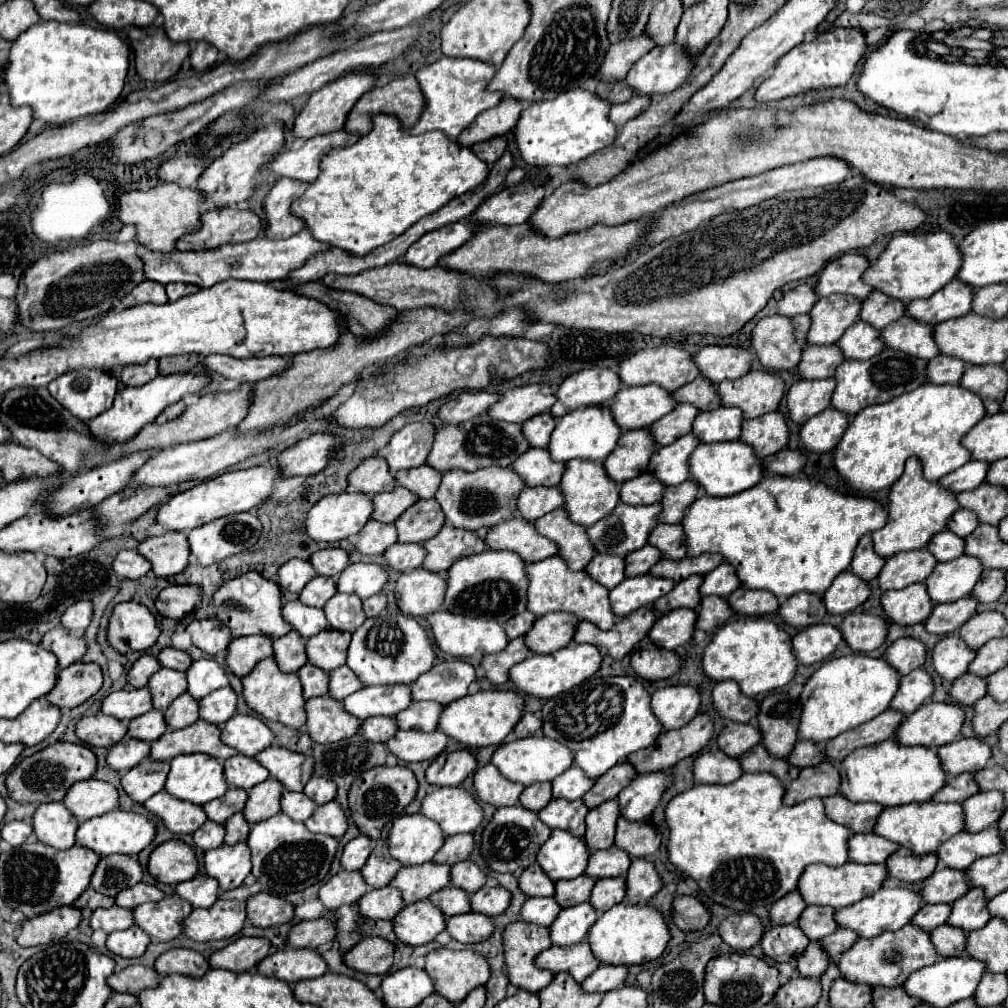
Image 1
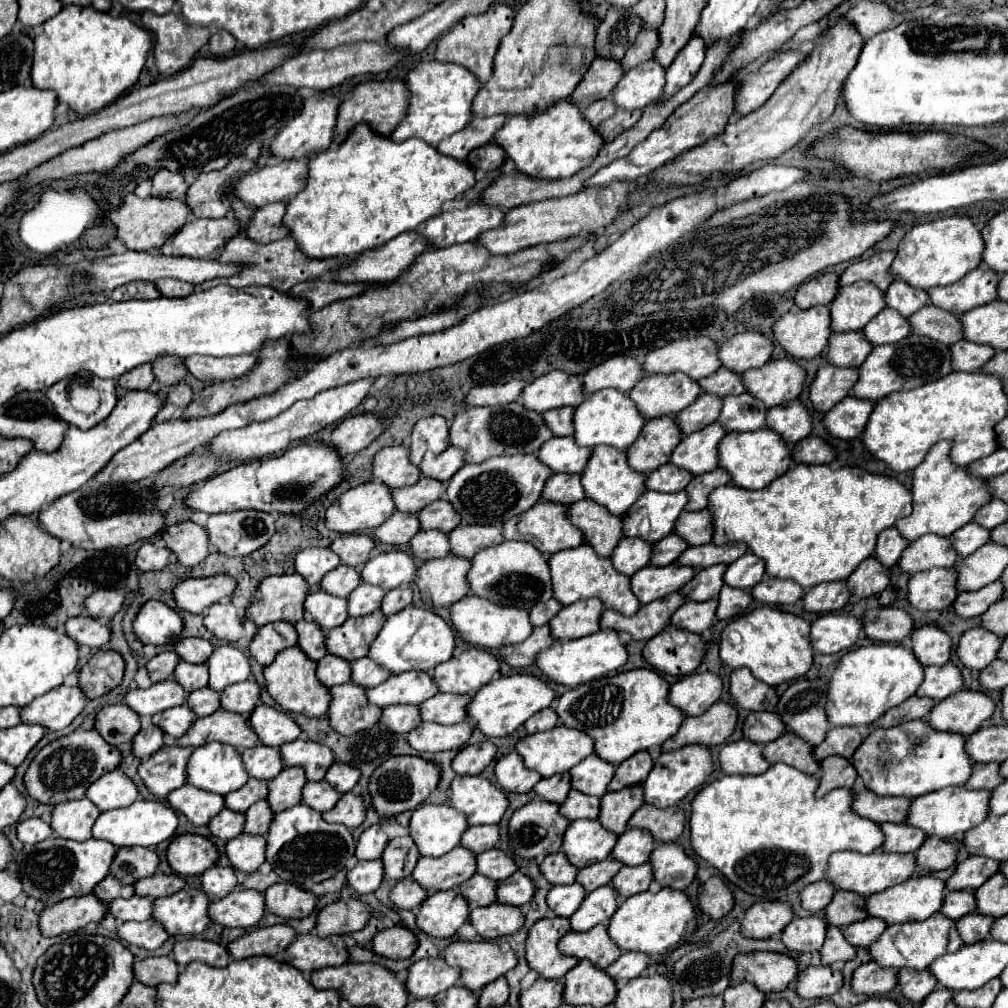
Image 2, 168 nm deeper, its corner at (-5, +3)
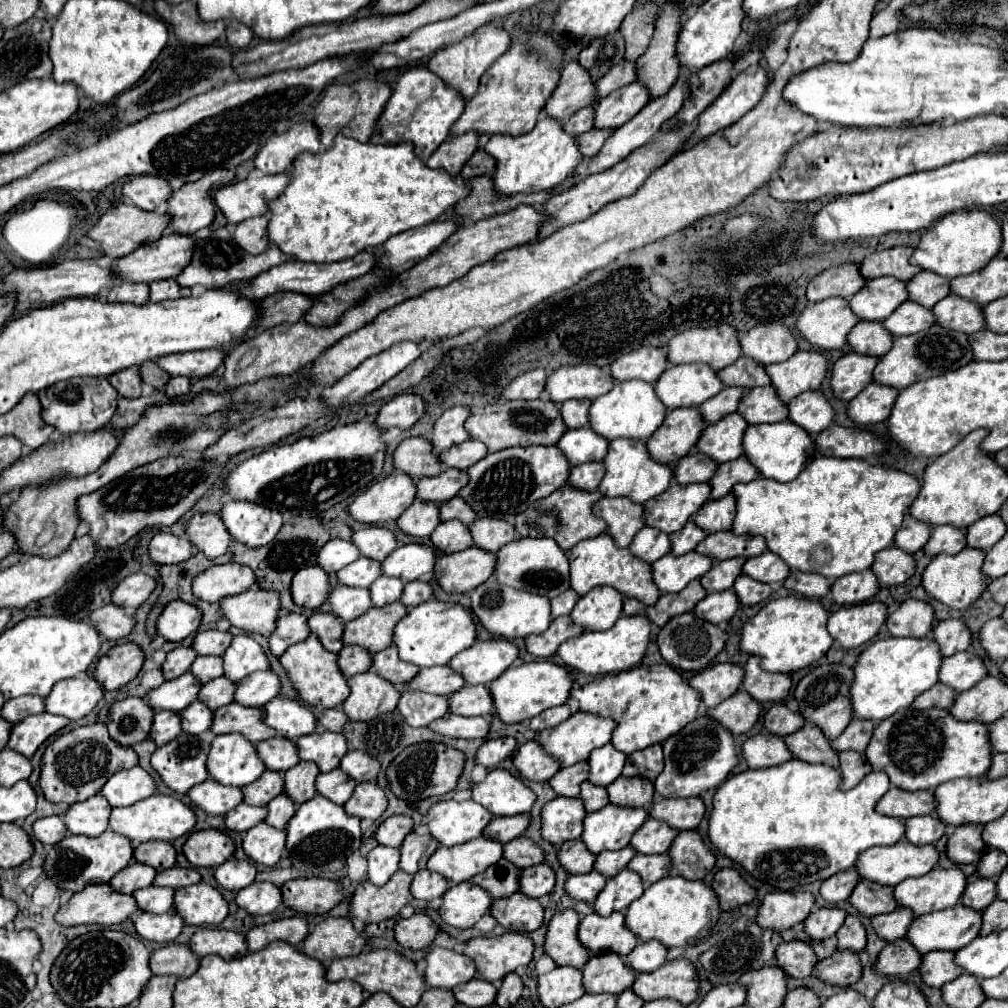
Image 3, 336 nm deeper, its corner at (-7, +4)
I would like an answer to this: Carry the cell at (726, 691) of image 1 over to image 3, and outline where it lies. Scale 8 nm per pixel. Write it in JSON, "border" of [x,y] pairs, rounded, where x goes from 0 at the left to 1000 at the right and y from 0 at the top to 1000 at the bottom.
{"border":[[[743,652],[739,660],[737,684],[753,697],[773,697],[783,689],[785,672],[781,668],[759,668],[751,660],[751,652]]]}

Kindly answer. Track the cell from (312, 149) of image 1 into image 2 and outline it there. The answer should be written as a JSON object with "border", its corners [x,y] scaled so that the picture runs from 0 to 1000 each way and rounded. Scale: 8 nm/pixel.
{"border":[[[305,157],[299,159],[281,159],[273,165],[263,165],[255,171],[243,173],[231,187],[231,194],[237,196],[247,206],[261,206],[269,200],[285,200],[289,194],[293,194],[297,188],[301,188],[305,181]]]}

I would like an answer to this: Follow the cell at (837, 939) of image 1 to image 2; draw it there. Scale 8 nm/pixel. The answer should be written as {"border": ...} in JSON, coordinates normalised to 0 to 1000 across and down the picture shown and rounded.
{"border":[[[862,909],[854,915],[846,915],[842,919],[836,921],[840,933],[846,937],[846,938],[864,938],[874,927],[876,923],[880,921],[880,915],[876,915],[874,911],[868,911],[868,909]]]}

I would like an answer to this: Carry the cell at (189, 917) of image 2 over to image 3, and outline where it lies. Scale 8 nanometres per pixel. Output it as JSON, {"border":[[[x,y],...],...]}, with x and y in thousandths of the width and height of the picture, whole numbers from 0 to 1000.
{"border":[[[203,876],[176,882],[172,902],[184,918],[217,918],[225,910],[225,894],[213,880]]]}

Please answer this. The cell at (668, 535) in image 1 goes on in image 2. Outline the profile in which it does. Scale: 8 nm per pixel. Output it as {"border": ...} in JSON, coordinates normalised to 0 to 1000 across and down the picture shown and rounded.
{"border":[[[678,508],[670,520],[670,530],[674,530],[684,542],[695,542],[707,536],[707,514],[705,508]]]}

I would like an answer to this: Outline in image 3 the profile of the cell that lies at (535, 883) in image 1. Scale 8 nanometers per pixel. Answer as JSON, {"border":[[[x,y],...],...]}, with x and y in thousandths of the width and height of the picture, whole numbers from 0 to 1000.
{"border":[[[563,834],[555,840],[555,856],[557,860],[566,866],[566,868],[576,868],[576,866],[582,866],[586,864],[588,860],[588,854],[590,854],[590,848],[584,846],[580,840],[578,840],[578,834]]]}

